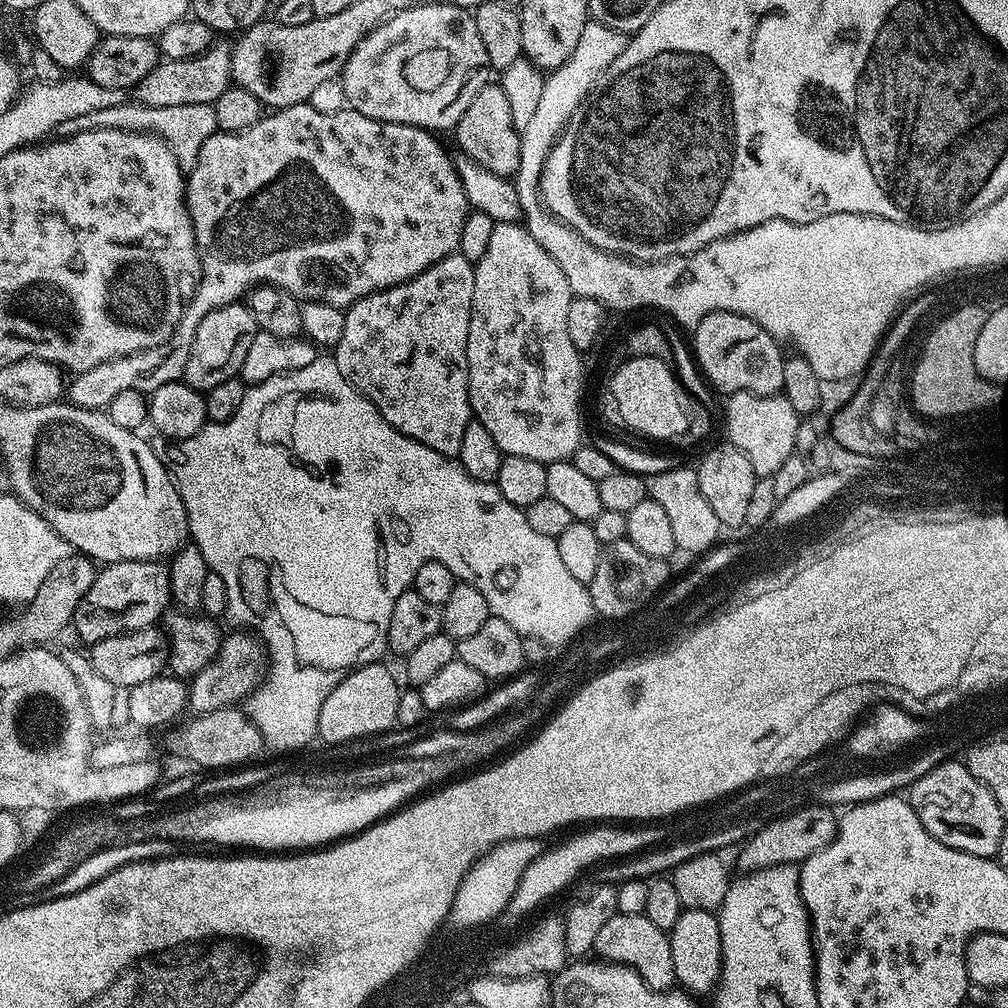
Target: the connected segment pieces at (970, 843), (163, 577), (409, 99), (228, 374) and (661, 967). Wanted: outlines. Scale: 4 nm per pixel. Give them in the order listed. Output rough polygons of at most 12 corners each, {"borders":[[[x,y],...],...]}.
{"borders":[[[945,760],[907,789],[948,848],[995,857],[1006,817],[967,763]],[[159,560],[103,565],[76,607],[85,646],[169,611]],[[451,2],[368,32],[347,107],[452,130],[489,83],[475,15]],[[247,303],[206,314],[183,383],[208,393],[239,377],[257,331]],[[617,912],[598,934],[601,961],[634,969],[655,992],[676,984],[668,932]]]}

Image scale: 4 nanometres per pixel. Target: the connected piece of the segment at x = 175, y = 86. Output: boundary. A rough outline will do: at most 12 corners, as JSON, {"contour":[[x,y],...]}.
{"contour":[[231,45],[161,61],[136,84],[155,108],[212,104],[231,85]]}

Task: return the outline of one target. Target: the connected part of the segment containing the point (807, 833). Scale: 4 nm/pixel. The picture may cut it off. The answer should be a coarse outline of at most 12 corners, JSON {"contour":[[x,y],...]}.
{"contour":[[797,807],[743,841],[745,873],[799,865],[836,837],[837,813]]}

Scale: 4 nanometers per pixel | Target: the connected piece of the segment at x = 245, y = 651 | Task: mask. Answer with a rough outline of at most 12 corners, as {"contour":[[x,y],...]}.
{"contour":[[232,630],[188,684],[193,713],[247,701],[268,674],[255,635]]}

